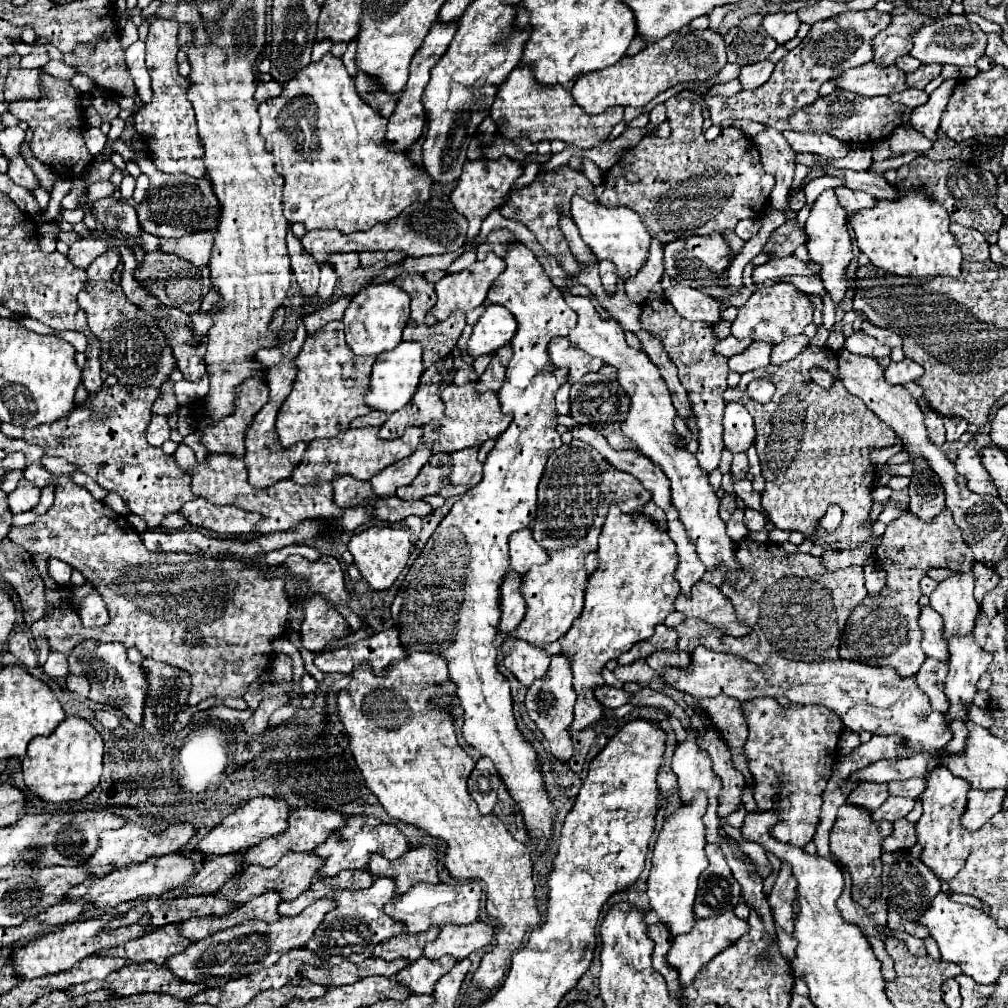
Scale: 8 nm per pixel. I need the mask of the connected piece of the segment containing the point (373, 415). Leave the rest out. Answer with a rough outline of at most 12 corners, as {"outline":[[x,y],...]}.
{"outline":[[372,409],[368,415],[354,419],[350,427],[380,427],[386,413]]}

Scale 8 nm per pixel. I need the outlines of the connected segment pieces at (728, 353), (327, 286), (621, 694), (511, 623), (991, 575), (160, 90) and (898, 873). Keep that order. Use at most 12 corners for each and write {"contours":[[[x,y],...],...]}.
{"contours":[[[730,337],[718,341],[714,351],[732,357],[742,353],[752,339]],[[328,263],[322,265],[318,287],[320,301],[332,295],[338,275]],[[600,685],[594,697],[608,709],[630,699],[624,689]],[[508,571],[502,585],[500,633],[518,627],[526,613],[520,575]],[[974,561],[974,597],[980,599],[998,585],[994,565]],[[176,19],[146,37],[152,103],[136,113],[164,173],[204,177],[204,147],[178,73]],[[882,853],[888,909],[924,915],[940,891],[918,857]]]}

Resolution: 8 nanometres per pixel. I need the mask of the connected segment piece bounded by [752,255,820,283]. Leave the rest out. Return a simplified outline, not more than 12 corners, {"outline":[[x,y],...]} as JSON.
{"outline":[[796,255],[754,267],[752,281],[778,281],[788,275],[816,275],[818,263]]}

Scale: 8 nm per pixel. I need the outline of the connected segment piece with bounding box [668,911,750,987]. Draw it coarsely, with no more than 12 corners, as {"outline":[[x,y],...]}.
{"outline":[[732,911],[698,919],[674,939],[668,963],[688,987],[748,931]]}

